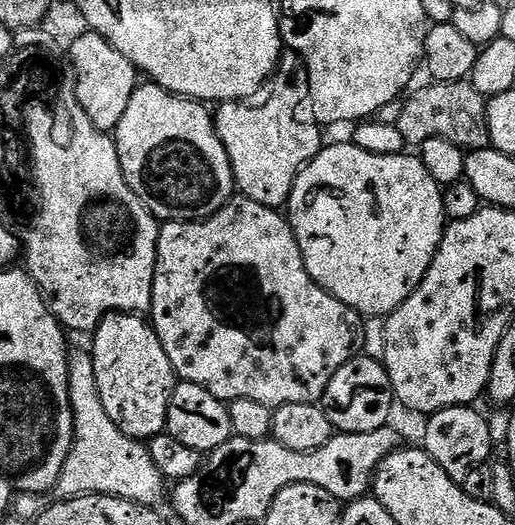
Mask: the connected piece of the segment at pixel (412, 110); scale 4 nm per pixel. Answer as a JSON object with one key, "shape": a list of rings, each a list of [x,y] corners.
{"shape":[[[469,81],[461,83],[431,82],[431,87],[411,97],[396,122],[407,144],[420,145],[432,137],[444,137],[467,152],[481,151],[490,146],[490,129],[486,112],[487,96],[481,95]]]}

